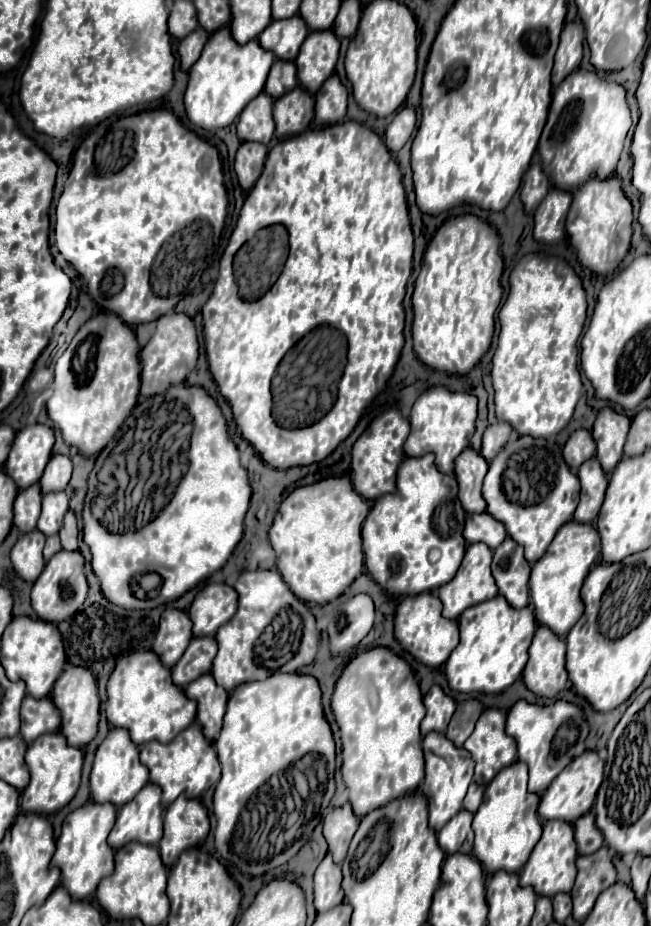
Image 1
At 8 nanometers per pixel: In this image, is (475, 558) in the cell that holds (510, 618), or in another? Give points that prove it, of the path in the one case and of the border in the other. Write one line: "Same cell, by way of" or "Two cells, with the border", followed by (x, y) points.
Two cells, with the border (457, 620), (463, 613), (463, 610), (472, 605), (477, 605), (479, 602), (487, 601), (499, 594)

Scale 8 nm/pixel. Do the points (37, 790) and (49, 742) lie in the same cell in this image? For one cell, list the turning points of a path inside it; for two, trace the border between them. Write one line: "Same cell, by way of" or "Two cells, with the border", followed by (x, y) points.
Same cell, by way of (34, 783), (48, 776), (50, 766)

